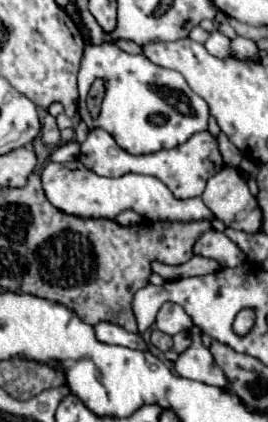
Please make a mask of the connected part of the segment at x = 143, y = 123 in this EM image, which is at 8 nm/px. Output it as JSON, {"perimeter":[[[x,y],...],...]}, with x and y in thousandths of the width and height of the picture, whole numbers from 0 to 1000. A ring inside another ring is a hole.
{"perimeter":[[[422,97],[384,107],[325,107],[295,164],[295,273],[332,306],[392,306],[429,339],[489,367],[646,353],[690,339],[720,315],[772,306],[780,254],[713,216],[690,182],[660,168],[578,154],[541,130],[451,121]],[[354,187],[384,187],[392,225],[369,277],[340,277],[317,249],[325,216]]]}

